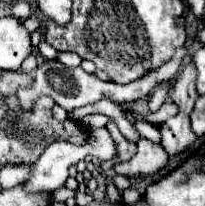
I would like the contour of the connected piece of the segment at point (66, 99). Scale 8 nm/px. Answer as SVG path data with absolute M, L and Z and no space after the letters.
M182 47L182 49L178 49L178 51L174 53L174 57L172 57L168 63L160 65L160 67L154 69L154 71L148 71L144 77L140 77L140 79L136 79L136 81L132 81L132 83L128 83L128 85L118 85L118 83L112 83L112 81L108 81L108 83L106 83L106 81L100 81L96 75L86 73L82 67L70 69L70 67L62 65L60 61L44 61L44 63L36 69L36 79L34 79L34 83L32 83L32 85L26 85L26 87L20 87L18 93L16 93L16 99L18 99L18 103L20 103L20 109L24 109L24 111L32 111L36 99L42 97L42 95L52 97L54 103L60 105L60 107L64 107L66 111L72 111L72 109L76 109L76 107L94 103L94 101L104 99L104 97L124 105L124 103L130 103L130 101L136 101L136 99L142 99L142 97L150 95L152 89L154 89L156 85L160 85L162 81L174 79L176 73L178 73L178 69L180 69L180 61L182 61L184 55L186 55L186 49Z

